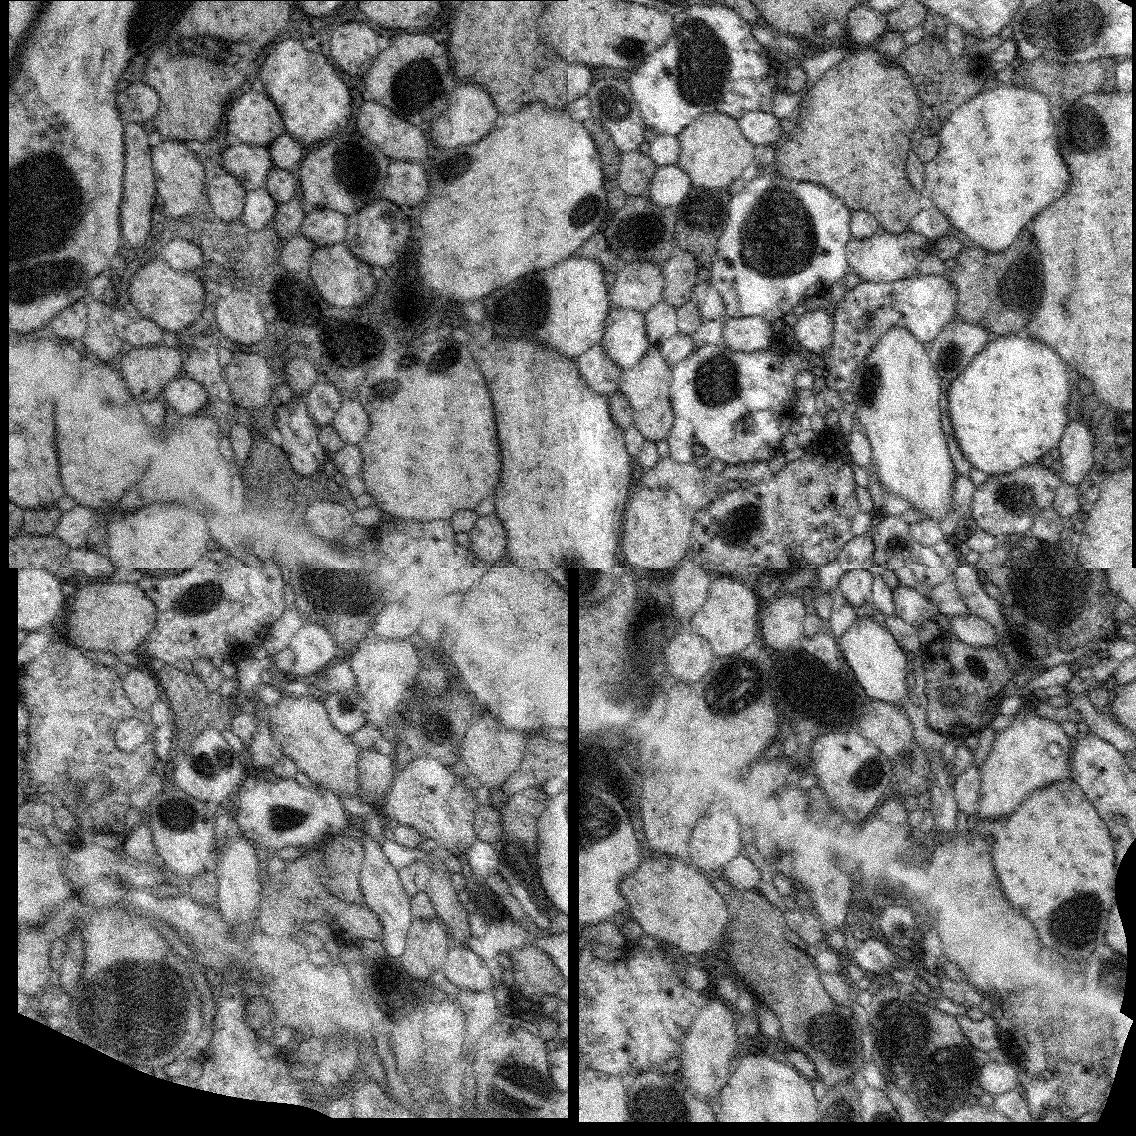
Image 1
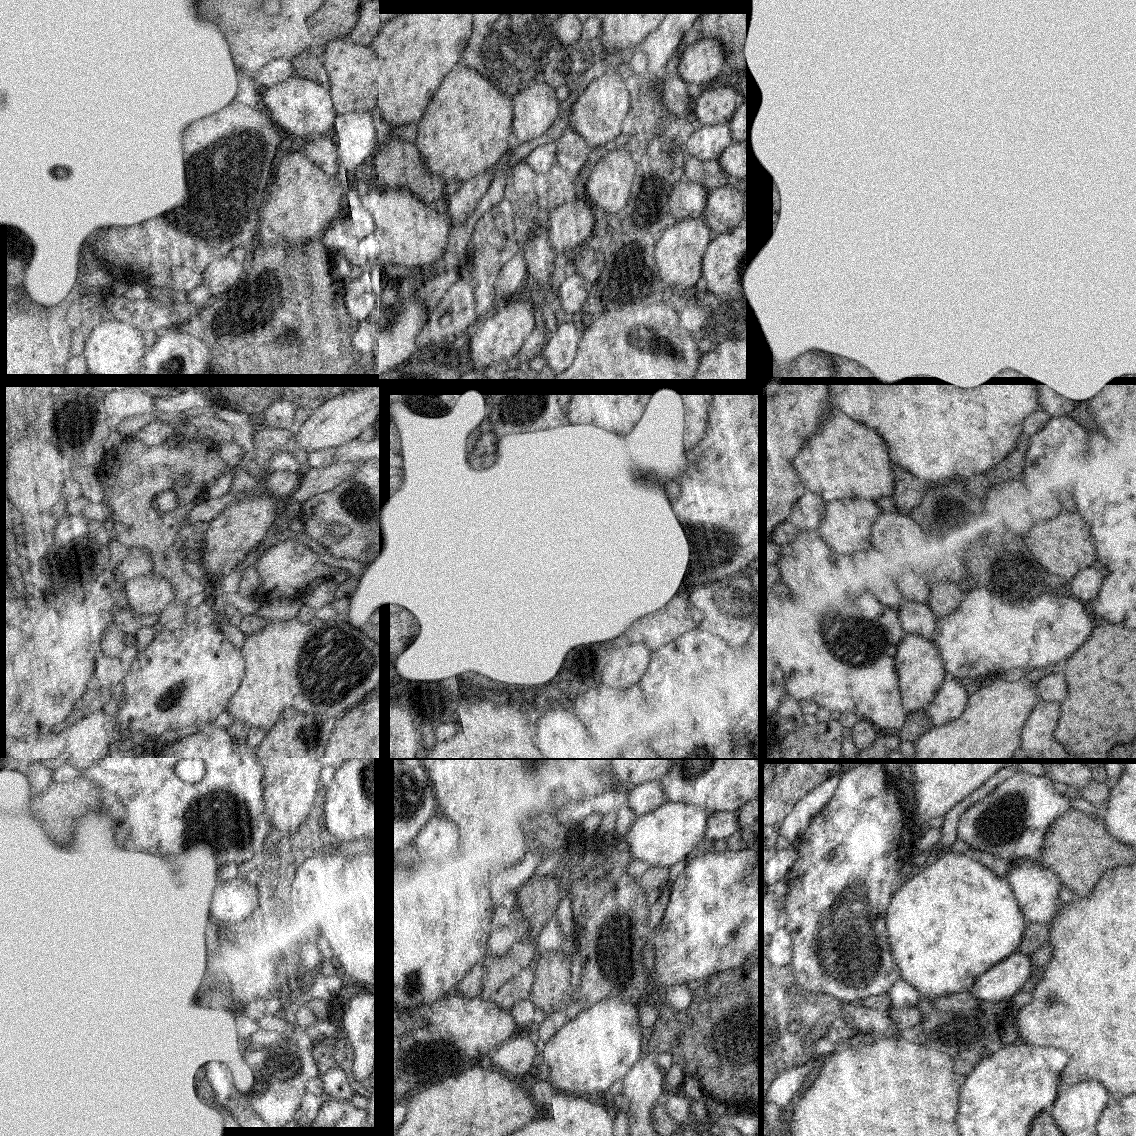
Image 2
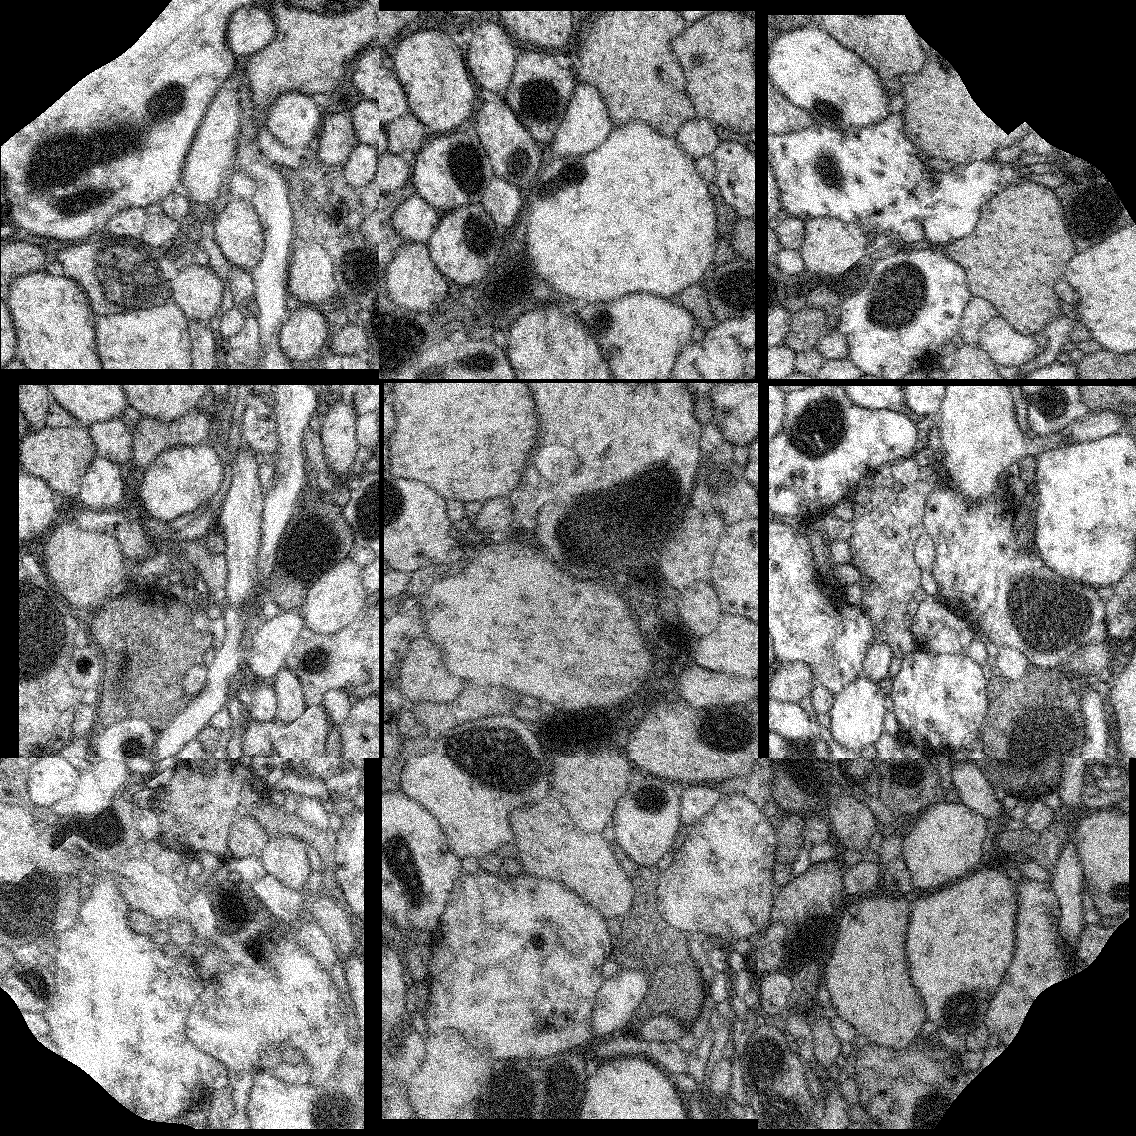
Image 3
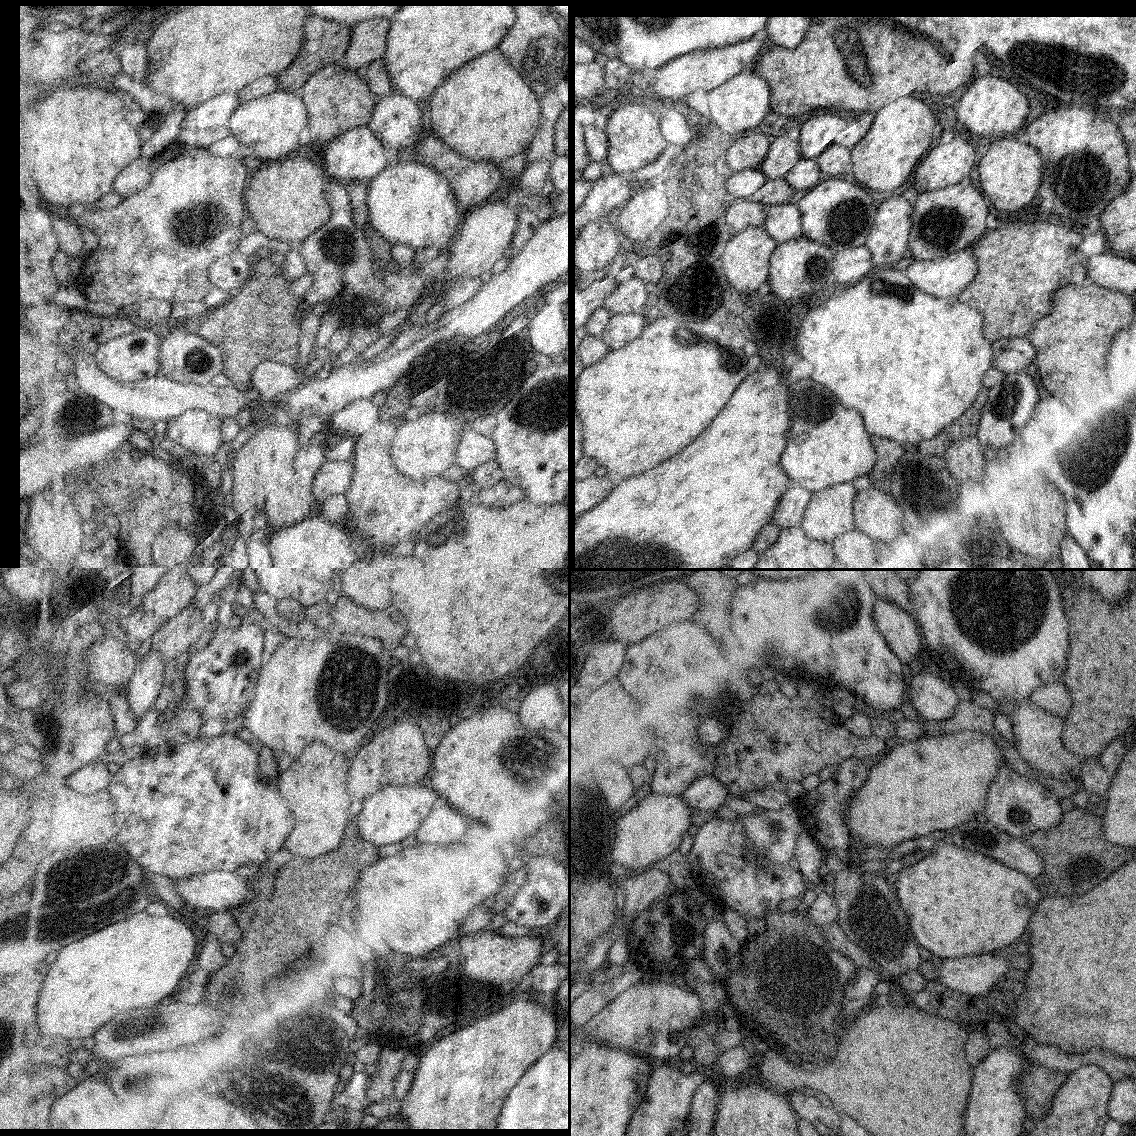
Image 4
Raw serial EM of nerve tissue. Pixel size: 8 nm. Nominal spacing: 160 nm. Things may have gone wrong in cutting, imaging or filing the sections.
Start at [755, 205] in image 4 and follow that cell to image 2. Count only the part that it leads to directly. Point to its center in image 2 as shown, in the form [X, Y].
[688, 200]

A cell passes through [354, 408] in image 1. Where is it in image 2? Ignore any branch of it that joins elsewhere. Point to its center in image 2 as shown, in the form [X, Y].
[562, 348]

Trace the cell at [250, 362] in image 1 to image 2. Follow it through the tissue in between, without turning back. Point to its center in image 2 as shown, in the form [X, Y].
[572, 224]

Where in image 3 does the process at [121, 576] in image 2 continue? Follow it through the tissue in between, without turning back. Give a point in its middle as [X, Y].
[246, 836]

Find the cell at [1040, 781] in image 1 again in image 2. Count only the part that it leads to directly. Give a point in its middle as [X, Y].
[589, 1054]

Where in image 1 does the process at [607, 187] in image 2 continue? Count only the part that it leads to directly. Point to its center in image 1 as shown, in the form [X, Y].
[239, 316]

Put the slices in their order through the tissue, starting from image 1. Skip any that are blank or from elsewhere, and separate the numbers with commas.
1, 4, 3, 2

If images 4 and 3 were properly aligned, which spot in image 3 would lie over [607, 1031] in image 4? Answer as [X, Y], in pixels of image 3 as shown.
[926, 882]

